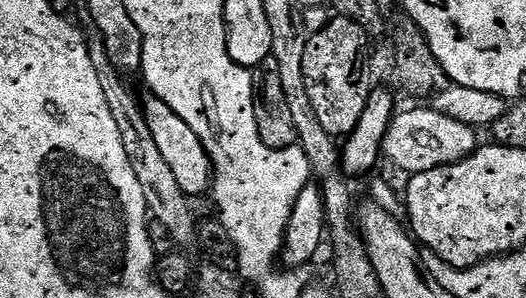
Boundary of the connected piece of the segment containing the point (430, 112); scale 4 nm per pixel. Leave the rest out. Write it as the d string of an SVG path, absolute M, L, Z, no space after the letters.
M431 107L414 108L406 112L399 111L390 122L385 134L383 155L398 168L416 175L431 171L432 168L456 163L474 153L478 147L477 131L451 117L444 116Z

